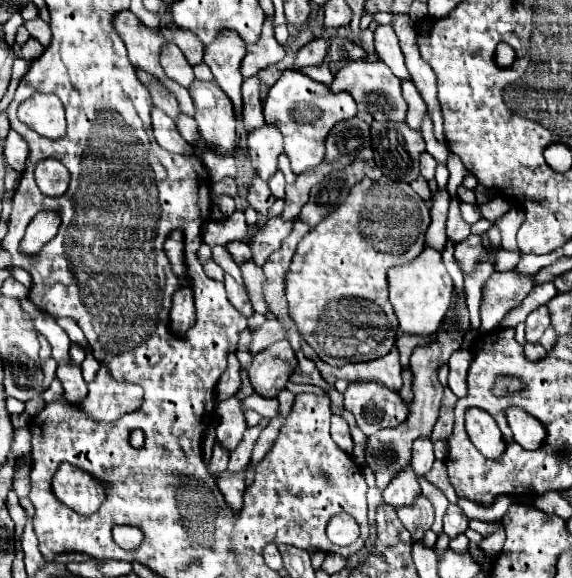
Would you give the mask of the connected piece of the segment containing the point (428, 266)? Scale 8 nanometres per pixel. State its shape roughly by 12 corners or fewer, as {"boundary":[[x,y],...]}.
{"boundary":[[442,255],[390,267],[390,303],[408,335],[434,335],[450,305]]}

